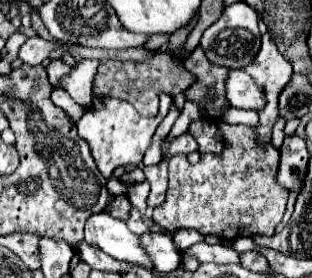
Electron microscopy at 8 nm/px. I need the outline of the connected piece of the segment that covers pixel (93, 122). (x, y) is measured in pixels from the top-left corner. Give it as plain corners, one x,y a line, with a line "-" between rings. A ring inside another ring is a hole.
159,93
159,113
153,119
145,119
137,111
133,111
133,105
129,105
127,101
117,99
117,97
101,97
93,105
93,111
85,113
77,121
79,137
83,137
89,143
91,155
93,155
93,159
97,163
97,169
107,179
111,177
111,171
115,167
121,167
121,165
139,165
143,161
143,155
149,149
149,145
151,145
153,133
155,133
157,125
163,121
163,117
167,115
171,101
173,101
171,95

